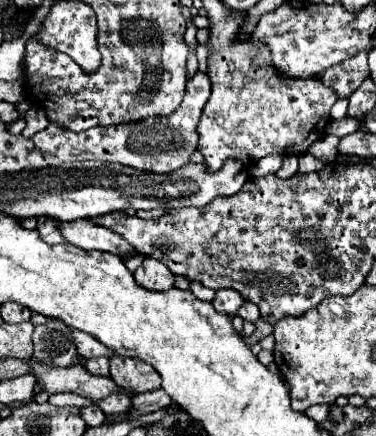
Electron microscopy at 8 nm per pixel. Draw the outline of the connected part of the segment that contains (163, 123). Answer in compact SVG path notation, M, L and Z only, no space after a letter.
M195 72L187 82L187 94L183 104L169 116L139 120L137 124L117 124L105 128L89 128L85 132L69 132L59 124L49 124L45 130L37 132L31 140L49 166L59 166L65 162L81 160L101 160L101 162L119 162L143 172L169 174L185 164L191 164L191 154L197 150L197 124L201 118L201 108L209 100L211 84L205 72Z

